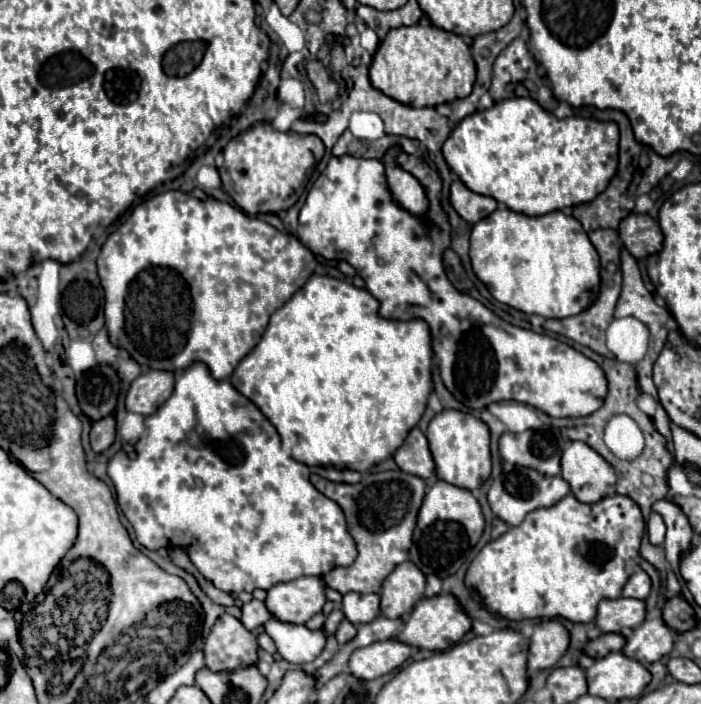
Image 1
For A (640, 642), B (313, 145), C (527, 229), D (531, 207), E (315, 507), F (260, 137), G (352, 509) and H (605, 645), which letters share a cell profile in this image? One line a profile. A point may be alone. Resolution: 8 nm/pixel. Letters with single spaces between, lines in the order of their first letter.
A
B F
C
D
E
G
H

